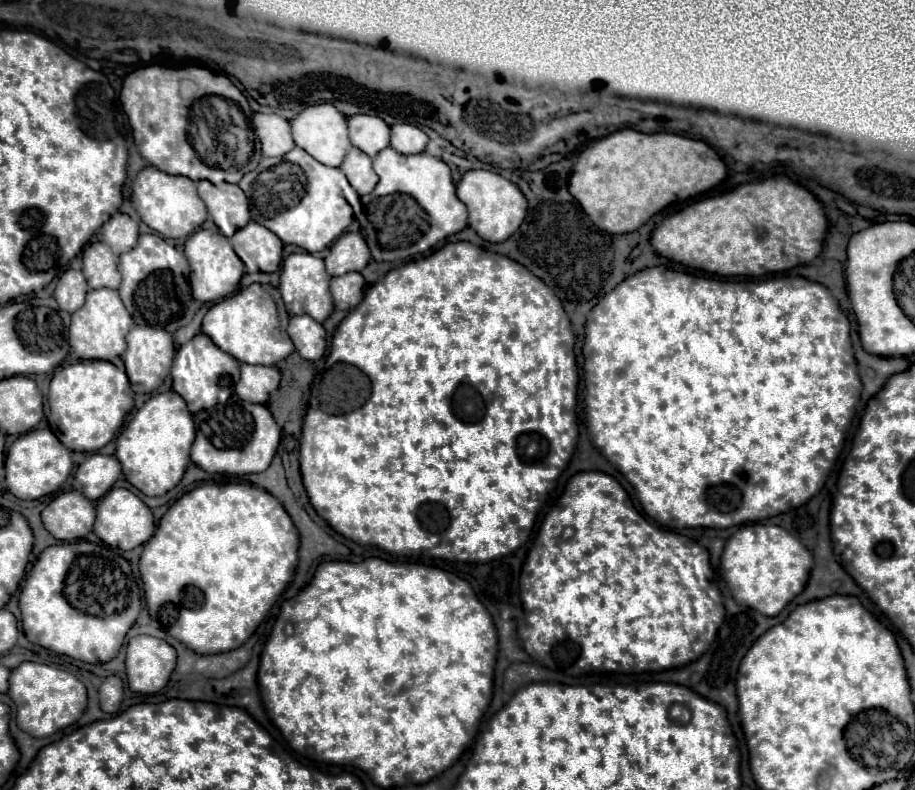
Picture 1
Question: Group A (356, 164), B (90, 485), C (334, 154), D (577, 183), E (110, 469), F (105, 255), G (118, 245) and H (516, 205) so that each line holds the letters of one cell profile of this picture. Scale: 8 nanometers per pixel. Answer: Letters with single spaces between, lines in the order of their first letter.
A
B E
C
D
F
G
H

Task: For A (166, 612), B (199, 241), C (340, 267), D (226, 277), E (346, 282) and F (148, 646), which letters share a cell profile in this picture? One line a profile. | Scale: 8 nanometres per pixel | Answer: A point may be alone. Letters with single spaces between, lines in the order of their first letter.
A
B D
C
E
F

